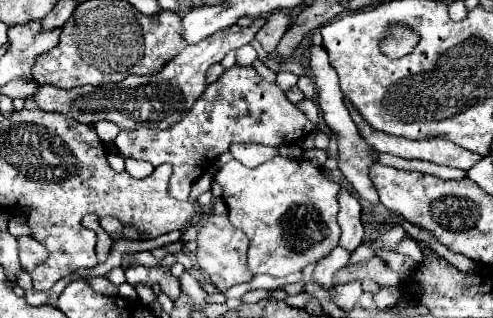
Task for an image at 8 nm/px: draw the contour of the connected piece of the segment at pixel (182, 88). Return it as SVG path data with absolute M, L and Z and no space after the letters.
M258 17L252 21L250 27L232 25L228 29L216 31L214 35L206 37L204 41L186 47L180 55L176 55L160 73L154 75L128 75L120 83L102 85L96 89L94 85L84 85L76 89L58 89L52 85L38 87L34 101L44 111L60 111L78 123L98 123L102 119L116 123L120 129L140 129L140 127L156 127L156 129L168 129L176 121L180 121L196 103L196 99L206 89L206 71L210 65L224 59L224 55L232 49L238 49L254 39L254 35L262 29L264 17Z

